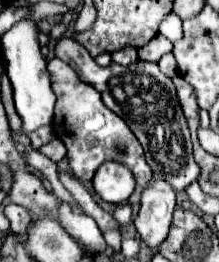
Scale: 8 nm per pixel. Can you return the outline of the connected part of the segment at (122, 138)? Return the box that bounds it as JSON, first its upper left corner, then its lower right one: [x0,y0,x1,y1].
[48,58,152,186]

